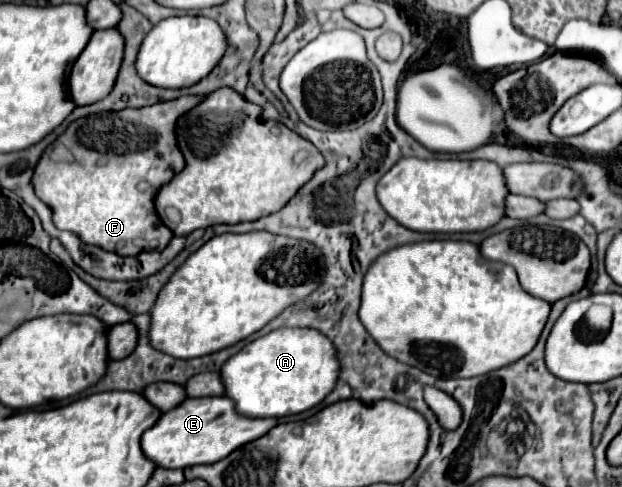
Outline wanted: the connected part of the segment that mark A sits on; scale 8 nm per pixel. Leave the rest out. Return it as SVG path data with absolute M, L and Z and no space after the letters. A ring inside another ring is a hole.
M280 328L266 336L252 340L238 354L230 356L220 370L220 378L224 384L224 396L234 400L238 414L248 416L248 418L280 418L286 414L290 416L290 414L310 410L312 406L320 404L324 396L336 384L338 360L336 360L334 346L324 334L312 328L304 328L304 330L302 328Z

